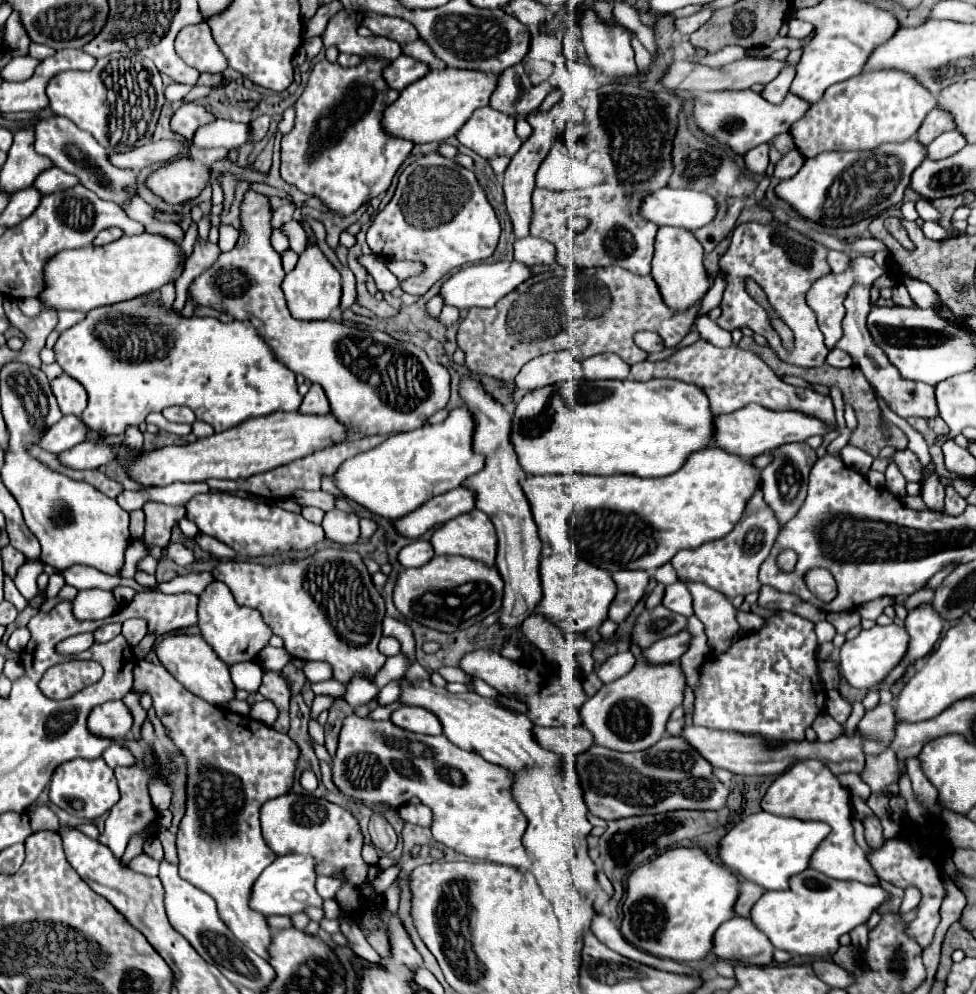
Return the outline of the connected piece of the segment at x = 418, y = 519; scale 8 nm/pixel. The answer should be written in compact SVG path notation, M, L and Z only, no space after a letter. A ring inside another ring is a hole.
M454 488L452 492L444 492L444 496L436 496L436 500L428 500L424 506L416 508L408 516L394 520L394 530L410 540L420 538L426 530L436 524L444 524L464 512L474 508L474 496L466 488Z

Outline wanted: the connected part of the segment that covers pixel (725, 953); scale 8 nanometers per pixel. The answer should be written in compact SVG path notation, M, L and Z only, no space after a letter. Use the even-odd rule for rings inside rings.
M734 916L724 922L714 934L716 958L726 962L748 962L754 966L766 966L772 962L774 946L752 924L750 918Z

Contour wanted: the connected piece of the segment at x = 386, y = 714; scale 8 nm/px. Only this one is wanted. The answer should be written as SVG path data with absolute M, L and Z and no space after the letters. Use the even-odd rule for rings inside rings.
M394 702L394 704L390 704L390 706L378 706L376 710L372 710L372 712L368 714L368 718L370 718L370 720L388 720L388 718L390 718L390 712L396 710L398 706L400 706L398 702Z

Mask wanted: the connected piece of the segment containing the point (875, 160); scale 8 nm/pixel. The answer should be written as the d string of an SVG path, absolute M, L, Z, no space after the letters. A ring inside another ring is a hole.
M916 140L882 144L874 152L824 152L806 160L800 172L788 180L782 180L774 192L802 218L828 228L842 228L860 222L866 210L878 210L880 214L882 210L896 206L910 184L910 174L924 158L926 150Z

